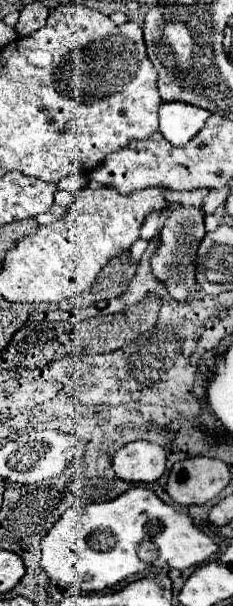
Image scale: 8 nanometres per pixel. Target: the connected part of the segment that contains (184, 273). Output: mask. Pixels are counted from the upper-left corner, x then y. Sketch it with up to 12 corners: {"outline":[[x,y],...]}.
{"outline":[[166,206],[154,276],[184,302],[198,290],[200,206]]}

